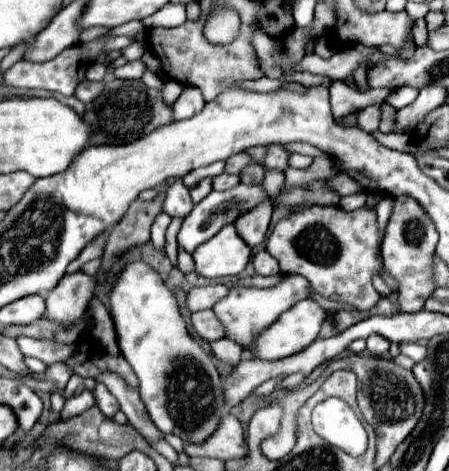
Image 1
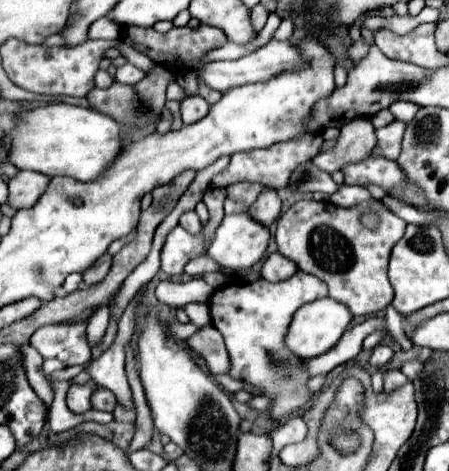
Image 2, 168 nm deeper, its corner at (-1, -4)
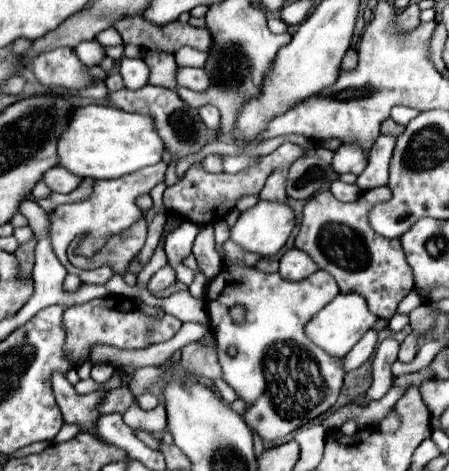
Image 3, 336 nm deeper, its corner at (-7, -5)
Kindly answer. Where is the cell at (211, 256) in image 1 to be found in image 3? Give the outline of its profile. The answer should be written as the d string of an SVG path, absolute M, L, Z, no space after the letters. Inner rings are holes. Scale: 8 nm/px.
M259 200L257 206L253 206L251 210L245 210L239 216L239 220L235 222L235 226L231 226L229 240L239 244L245 252L253 252L261 258L271 258L273 254L277 254L283 248L283 244L287 242L287 238L293 232L293 226L295 226L295 218L293 218L293 210L287 206L287 202Z

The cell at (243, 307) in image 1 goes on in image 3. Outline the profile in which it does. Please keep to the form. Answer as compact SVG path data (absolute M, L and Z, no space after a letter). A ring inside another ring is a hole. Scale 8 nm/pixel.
M229 266L221 270L219 276L215 276L215 280L211 280L207 286L205 302L207 302L209 320L211 320L211 330L219 344L219 364L223 368L223 378L231 388L235 388L239 398L247 402L247 412L243 418L249 424L249 428L257 430L265 442L279 440L289 432L297 430L299 426L325 414L339 396L343 376L345 376L341 368L341 360L327 356L327 352L311 344L303 332L303 326L307 324L307 320L311 320L311 314L315 316L315 312L319 312L337 294L339 294L339 288L335 284L335 278L321 270L301 282L289 282L289 280L283 280L279 274L263 274L255 268ZM233 306L245 308L243 322L235 322L231 318L229 312ZM281 342L287 342L287 344L281 344ZM227 348L235 348L237 354L229 356Z

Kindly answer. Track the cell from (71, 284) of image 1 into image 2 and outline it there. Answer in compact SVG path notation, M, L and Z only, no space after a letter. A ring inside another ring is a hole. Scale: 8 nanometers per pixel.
M105 253L105 255L101 255L95 263L93 263L93 267L89 269L89 271L85 271L85 275L83 275L83 281L85 281L85 285L89 287L89 285L95 285L95 283L99 283L107 273L109 273L109 267L111 267L111 255L109 253Z

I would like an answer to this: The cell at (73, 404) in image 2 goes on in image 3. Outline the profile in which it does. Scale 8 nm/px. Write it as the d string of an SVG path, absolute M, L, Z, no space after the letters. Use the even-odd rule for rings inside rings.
M115 388L105 394L105 398L97 404L99 414L113 414L113 412L125 412L131 404L135 402L135 396L131 394L129 388Z

